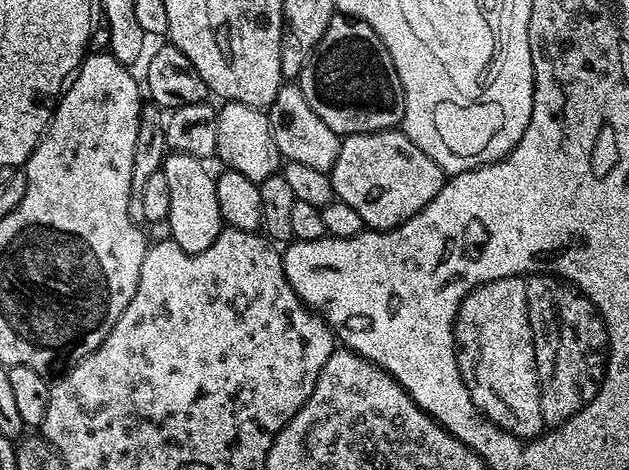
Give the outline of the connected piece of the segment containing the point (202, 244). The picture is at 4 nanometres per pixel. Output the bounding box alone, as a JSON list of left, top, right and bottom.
[162,153,224,254]

